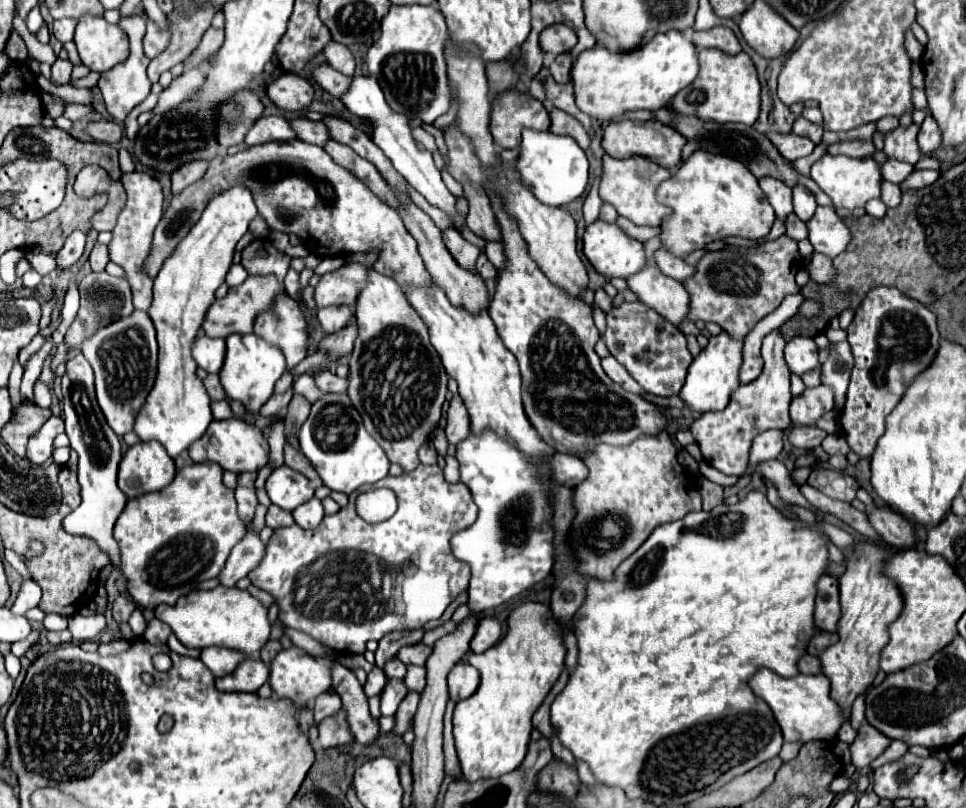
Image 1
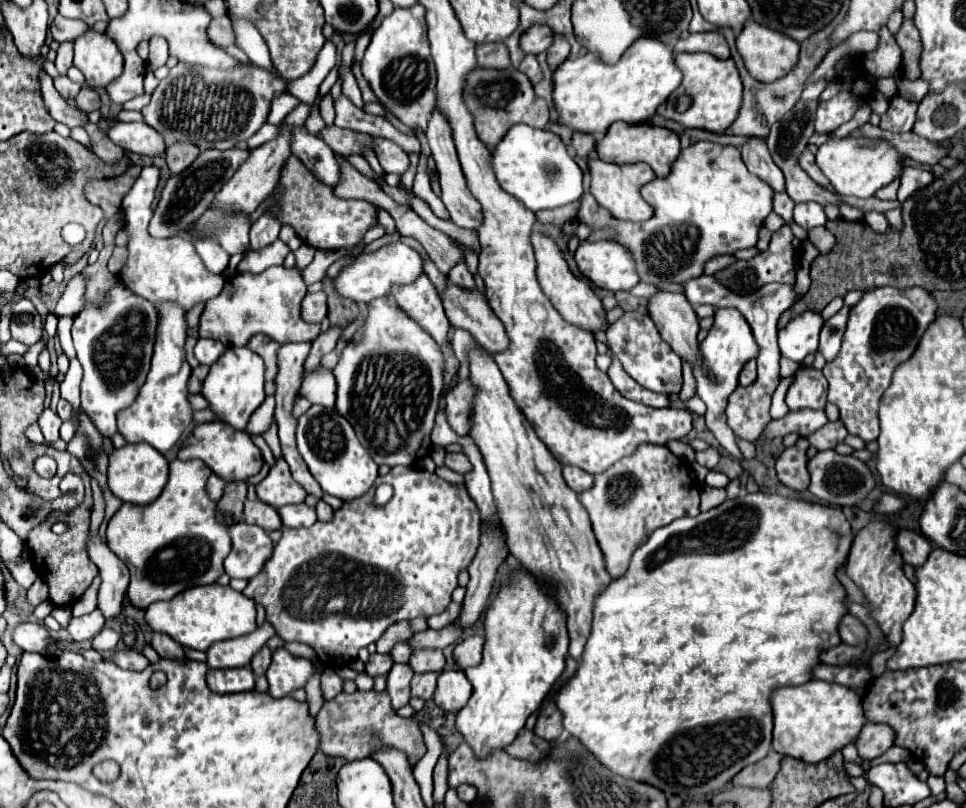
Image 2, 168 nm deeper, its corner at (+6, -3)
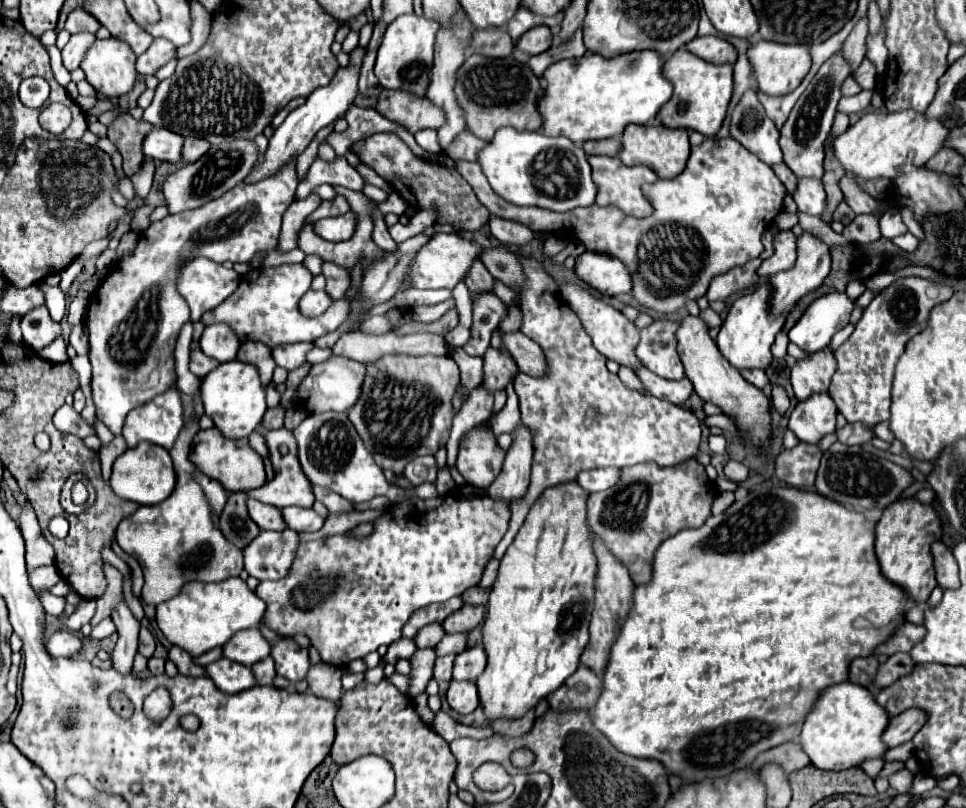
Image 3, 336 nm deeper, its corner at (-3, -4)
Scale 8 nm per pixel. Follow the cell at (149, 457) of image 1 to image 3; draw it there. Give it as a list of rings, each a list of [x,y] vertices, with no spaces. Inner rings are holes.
[[[141,442],[135,448],[127,448],[113,462],[113,474],[111,474],[109,484],[113,492],[123,500],[131,500],[137,504],[159,504],[171,494],[175,486],[175,472],[173,472],[171,456],[165,448],[151,442]]]

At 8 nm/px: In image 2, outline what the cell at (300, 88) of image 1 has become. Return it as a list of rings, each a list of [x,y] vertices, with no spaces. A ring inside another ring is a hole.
[[[282,93],[280,97],[276,97],[276,99],[272,101],[270,115],[268,115],[268,123],[270,123],[270,125],[278,125],[298,103],[300,103],[300,101],[298,101],[294,95]]]

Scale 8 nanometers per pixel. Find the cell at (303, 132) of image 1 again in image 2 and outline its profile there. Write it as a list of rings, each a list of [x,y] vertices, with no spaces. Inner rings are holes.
[[[326,127],[318,137],[322,137],[332,151],[340,153],[340,155],[352,155],[358,153],[362,155],[362,151],[366,147],[374,149],[374,139],[372,135],[364,135],[364,133],[352,133],[350,129],[340,129],[340,127]]]

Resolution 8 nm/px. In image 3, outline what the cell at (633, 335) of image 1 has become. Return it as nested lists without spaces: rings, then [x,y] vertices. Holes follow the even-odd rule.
[[[667,318],[653,320],[647,328],[639,330],[639,344],[635,346],[635,354],[645,368],[665,380],[681,380],[685,378],[683,364],[675,350],[677,322]]]

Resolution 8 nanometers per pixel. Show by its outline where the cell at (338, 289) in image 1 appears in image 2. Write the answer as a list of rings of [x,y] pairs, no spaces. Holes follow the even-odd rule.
[[[402,241],[386,245],[374,253],[360,255],[352,265],[342,269],[342,273],[334,279],[334,287],[342,297],[348,297],[352,301],[372,301],[378,297],[390,297],[394,285],[410,285],[420,275],[424,275],[424,259],[420,253]]]

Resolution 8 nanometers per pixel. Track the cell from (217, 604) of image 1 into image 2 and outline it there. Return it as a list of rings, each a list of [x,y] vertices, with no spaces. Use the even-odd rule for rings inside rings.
[[[200,585],[178,593],[170,601],[156,601],[146,609],[146,623],[156,631],[170,635],[176,643],[206,651],[212,643],[248,635],[256,629],[256,603],[230,585]]]

